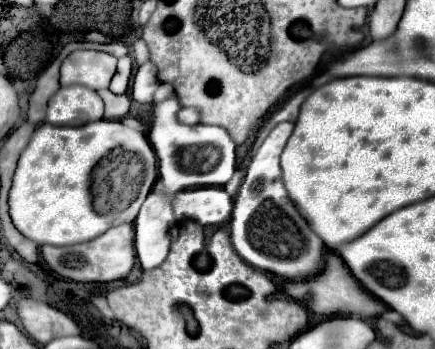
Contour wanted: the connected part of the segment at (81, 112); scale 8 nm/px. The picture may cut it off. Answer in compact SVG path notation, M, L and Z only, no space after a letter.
M81 85L61 87L49 101L45 121L51 125L79 127L91 121L103 119L101 97Z

